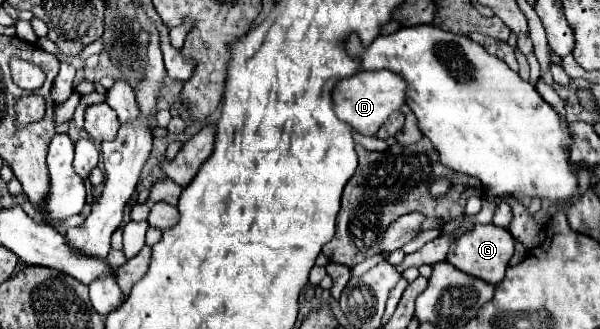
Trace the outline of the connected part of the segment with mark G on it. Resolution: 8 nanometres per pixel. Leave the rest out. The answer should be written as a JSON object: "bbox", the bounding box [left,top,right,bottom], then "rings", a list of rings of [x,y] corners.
{"bbox":[447,224,515,286],"rings":[[[477,224],[471,232],[459,236],[447,254],[447,262],[459,268],[461,272],[467,272],[487,284],[497,286],[505,278],[505,270],[509,266],[509,260],[515,252],[515,238],[507,228],[499,228],[495,224]]]}

